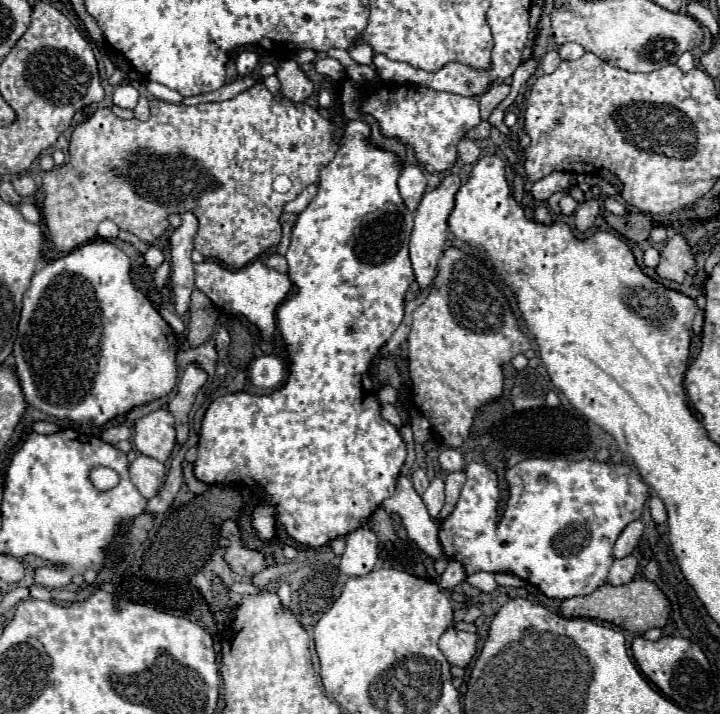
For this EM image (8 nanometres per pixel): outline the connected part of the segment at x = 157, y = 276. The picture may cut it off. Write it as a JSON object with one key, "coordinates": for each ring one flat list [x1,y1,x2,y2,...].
{"coordinates":[[164,260,164,262,156,268,156,272,154,272,154,282,156,282,156,288,162,288,164,284,166,284,168,276,170,276,170,264,168,264,168,260]]}

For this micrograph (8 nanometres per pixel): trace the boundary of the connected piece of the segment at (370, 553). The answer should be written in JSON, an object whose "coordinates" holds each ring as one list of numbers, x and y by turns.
{"coordinates":[[356,528,346,536,346,550,342,554,340,570,348,576,368,574,378,560,378,538,370,528]]}

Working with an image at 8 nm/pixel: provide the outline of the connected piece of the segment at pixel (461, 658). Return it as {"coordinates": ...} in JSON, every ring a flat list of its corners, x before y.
{"coordinates":[[454,628,446,630,444,636,440,638,438,646,442,650,442,654,448,658,450,664,466,668,472,660,472,656,476,654,476,634,470,632,458,632]]}

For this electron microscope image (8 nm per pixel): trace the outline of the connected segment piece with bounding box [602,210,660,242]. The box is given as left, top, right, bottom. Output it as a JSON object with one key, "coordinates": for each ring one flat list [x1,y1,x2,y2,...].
{"coordinates":[[604,210,602,216,610,228,614,228,616,232,620,232,622,236,626,236,632,242,648,240,648,234,652,232,652,228,660,224,660,222,652,220,650,214,642,214,642,212,630,212,624,216,616,216,616,214]]}

